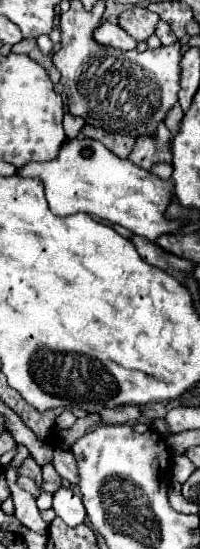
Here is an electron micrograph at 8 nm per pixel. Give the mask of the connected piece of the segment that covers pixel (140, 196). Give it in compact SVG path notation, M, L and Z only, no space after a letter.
M64 140L62 150L54 160L30 162L24 168L18 168L18 176L40 178L44 182L48 206L56 216L86 212L112 224L120 224L150 240L156 240L162 234L170 234L182 226L180 222L164 218L164 210L172 194L172 184L160 180L140 166L134 166L130 160L122 160L116 154L110 154L110 150L106 150L106 146L102 146L98 140Z

